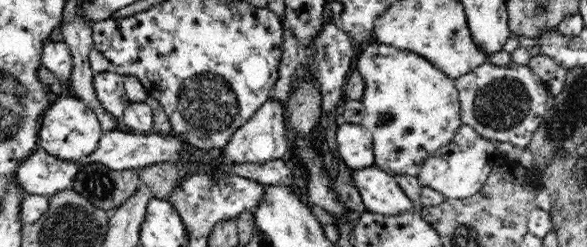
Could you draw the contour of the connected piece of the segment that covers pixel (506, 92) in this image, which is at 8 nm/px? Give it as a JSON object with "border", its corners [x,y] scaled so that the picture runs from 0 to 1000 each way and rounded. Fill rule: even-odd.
{"border":[[[833,251],[809,275],[773,324],[784,409],[784,482],[789,502],[802,510],[818,551],[842,579],[865,575],[884,599],[899,599],[910,538],[920,518],[927,462],[934,453],[932,397],[937,389],[932,332],[922,324],[899,267],[888,267],[874,251],[857,267],[843,267]]]}

